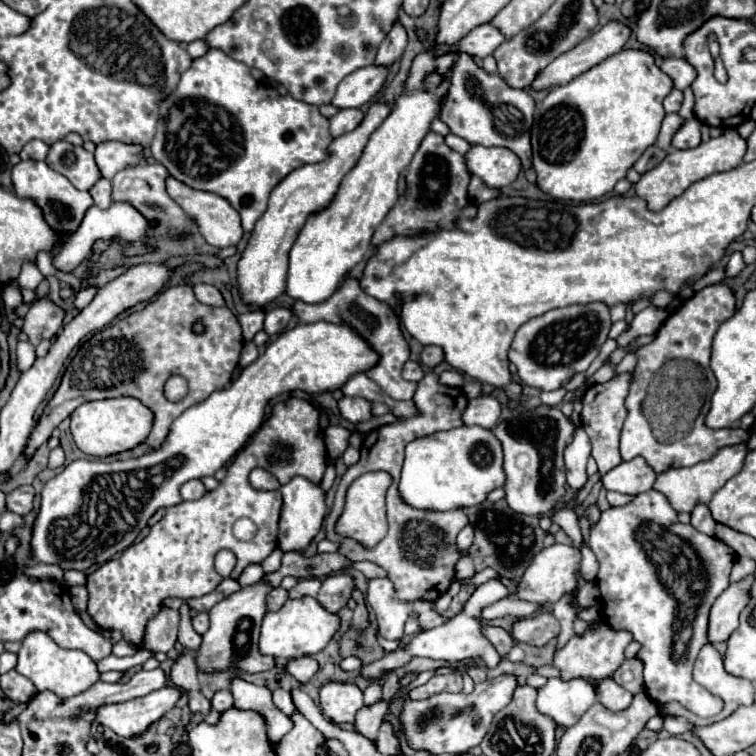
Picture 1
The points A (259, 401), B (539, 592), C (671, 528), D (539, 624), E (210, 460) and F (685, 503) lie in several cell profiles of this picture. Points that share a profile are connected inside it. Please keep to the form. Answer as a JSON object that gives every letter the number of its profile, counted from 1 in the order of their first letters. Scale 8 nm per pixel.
{"A":1,"B":2,"C":3,"D":4,"E":1,"F":5}

